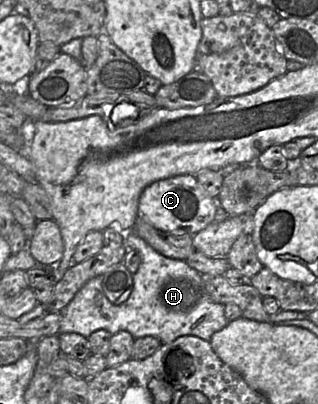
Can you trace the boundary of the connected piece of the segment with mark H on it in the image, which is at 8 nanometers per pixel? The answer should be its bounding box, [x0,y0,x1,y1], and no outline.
[59,231,228,344]

